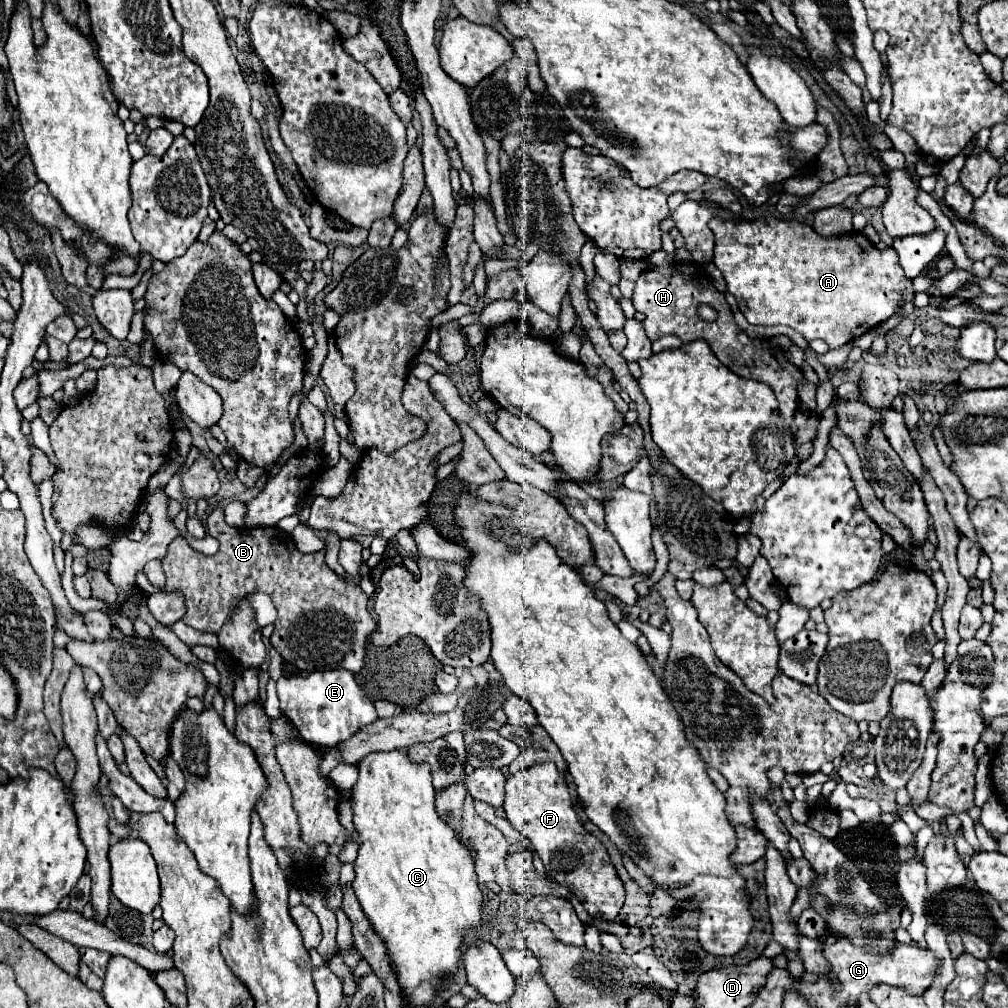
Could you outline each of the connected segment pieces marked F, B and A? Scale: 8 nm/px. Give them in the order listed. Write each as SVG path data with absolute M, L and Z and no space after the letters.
M538 763L508 779L506 819L516 831L526 835L540 855L546 873L560 885L570 887L590 917L612 921L624 905L622 881L606 853L606 847L584 829L574 813L574 803L568 793L568 783L560 777L554 763Z
M214 509L208 515L208 531L212 537L220 541L220 549L216 555L204 555L188 545L184 537L176 537L168 545L168 553L162 559L162 567L166 573L166 591L182 591L186 595L186 615L182 621L198 631L218 635L224 623L228 623L230 609L234 607L232 601L238 595L248 595L248 591L264 591L272 597L274 607L278 611L272 647L300 671L332 671L332 669L346 669L358 673L364 665L366 645L370 635L376 629L376 621L366 609L366 595L354 583L344 583L336 573L328 569L324 563L324 549L316 553L300 553L294 541L278 531L276 527L230 527L224 521L222 509Z
M760 217L756 221L740 223L712 219L708 227L716 237L712 263L722 271L728 291L736 297L740 311L752 325L788 325L806 341L824 339L834 349L884 323L902 303L914 299L912 279L904 275L896 251L892 247L880 251L864 235L860 245L854 239L854 233L822 237L806 223L774 217Z

